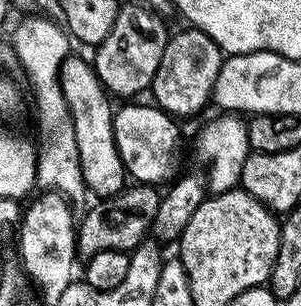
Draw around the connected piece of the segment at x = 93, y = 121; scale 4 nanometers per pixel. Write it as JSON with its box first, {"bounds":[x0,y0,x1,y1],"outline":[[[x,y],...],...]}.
{"bounds":[59,54,127,198],"outline":[[[71,54],[59,66],[59,85],[64,105],[72,115],[75,124],[80,167],[86,187],[99,198],[110,198],[124,189],[127,173],[118,155],[113,132],[114,109],[110,97],[99,82],[94,67]]]}

